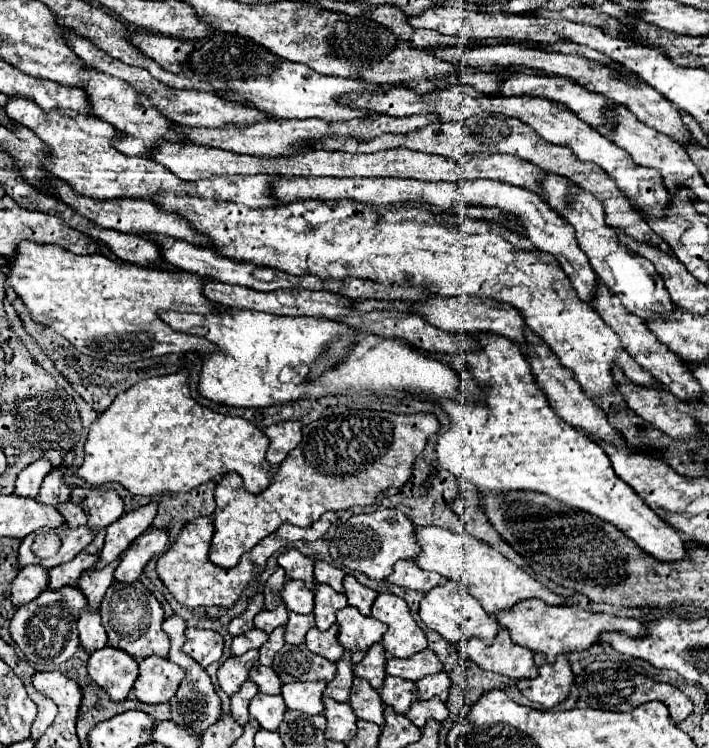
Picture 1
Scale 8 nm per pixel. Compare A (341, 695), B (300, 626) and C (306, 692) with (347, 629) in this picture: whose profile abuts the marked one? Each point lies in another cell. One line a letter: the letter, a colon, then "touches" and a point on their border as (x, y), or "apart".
A: touches (350, 656)
B: apart
C: apart

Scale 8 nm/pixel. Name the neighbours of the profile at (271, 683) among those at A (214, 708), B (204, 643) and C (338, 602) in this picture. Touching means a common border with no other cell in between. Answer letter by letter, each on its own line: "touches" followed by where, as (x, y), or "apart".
A: apart
B: apart
C: apart

